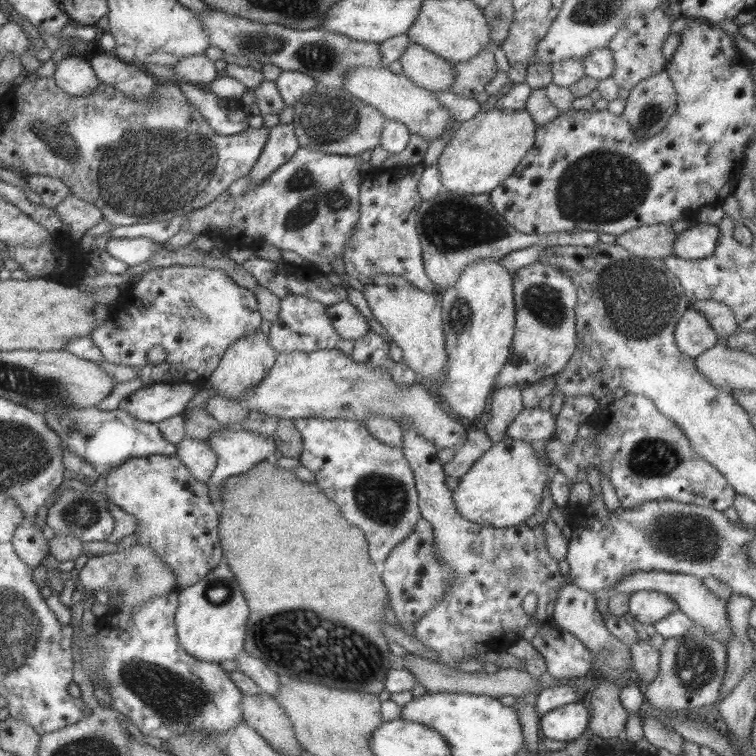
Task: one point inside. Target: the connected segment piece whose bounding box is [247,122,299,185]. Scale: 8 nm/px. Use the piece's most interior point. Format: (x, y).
(280, 144)

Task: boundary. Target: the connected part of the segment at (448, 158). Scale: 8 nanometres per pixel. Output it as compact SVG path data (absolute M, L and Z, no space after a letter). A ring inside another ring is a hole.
M525 108L479 111L456 126L435 164L442 190L451 194L483 194L499 186L532 147L536 126Z

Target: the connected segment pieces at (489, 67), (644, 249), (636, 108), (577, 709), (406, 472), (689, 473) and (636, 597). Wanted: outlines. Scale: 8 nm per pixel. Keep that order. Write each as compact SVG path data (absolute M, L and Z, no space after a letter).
M483 49L469 60L452 63L453 84L448 92L463 98L474 98L483 93L498 71L492 50Z
M657 223L627 230L615 237L614 242L638 257L664 259L672 255L675 238L676 234L669 223Z
M663 70L637 82L628 91L622 117L637 138L650 138L657 134L674 113L675 90L669 75Z
M573 702L565 704L538 718L538 728L544 738L571 742L588 728L589 712L584 703Z
M297 417L292 419L293 427L299 431L303 452L297 458L302 467L313 472L314 483L322 494L331 500L347 522L356 526L364 534L368 557L375 568L383 570L385 557L400 540L413 530L415 521L420 517L419 499L414 485L414 475L400 448L385 446L364 428L361 421L332 418Z
M625 393L625 396L618 400L612 400L608 405L609 420L605 426L597 431L597 434L587 442L580 437L575 441L563 445L557 439L549 439L544 444L544 454L552 464L554 470L560 471L571 484L581 482L587 479L586 469L589 464L603 473L609 479L609 482L617 494L620 507L629 510L641 506L643 502L653 500L669 500L691 504L723 512L731 507L736 493L726 483L723 476L710 466L701 456L693 453L691 445L681 432L681 429L675 425L672 420L663 416L653 404L652 400L641 395L632 395Z
M640 590L629 595L627 615L649 627L657 619L677 609L677 605L666 595L653 590Z

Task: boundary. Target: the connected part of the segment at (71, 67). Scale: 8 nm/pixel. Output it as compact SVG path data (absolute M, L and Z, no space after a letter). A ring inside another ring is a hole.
M67 52L55 62L52 79L61 91L70 96L87 96L99 86L91 65L87 59Z

